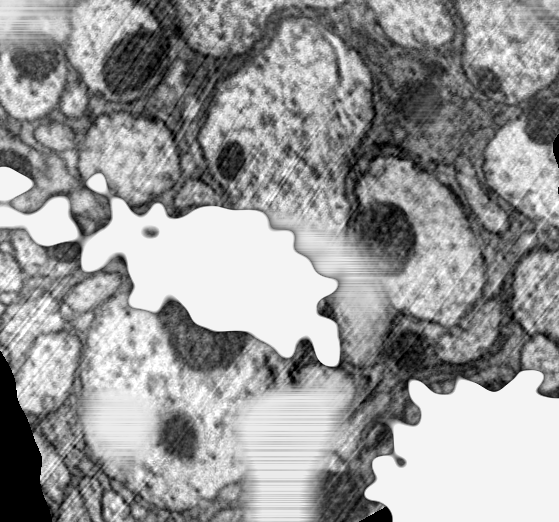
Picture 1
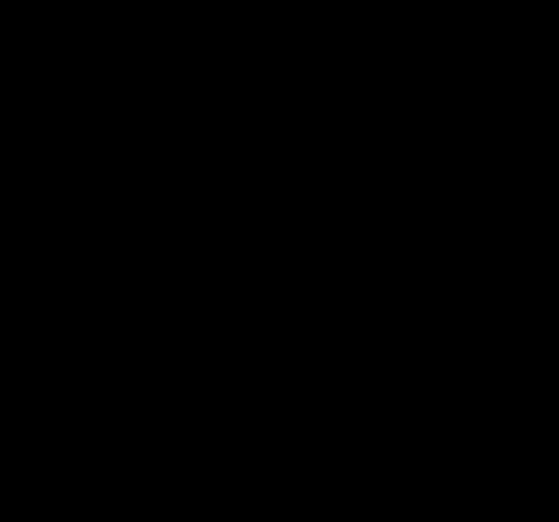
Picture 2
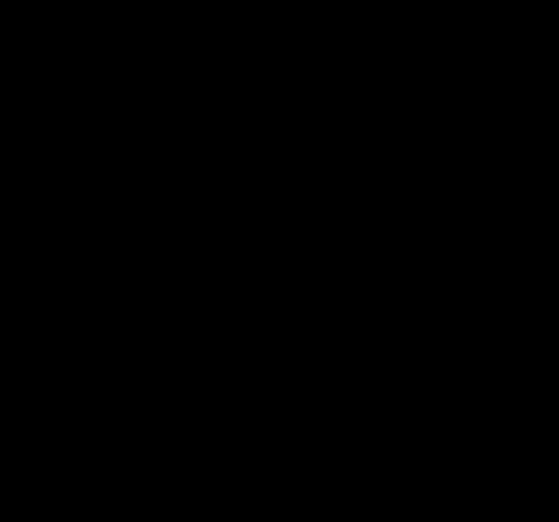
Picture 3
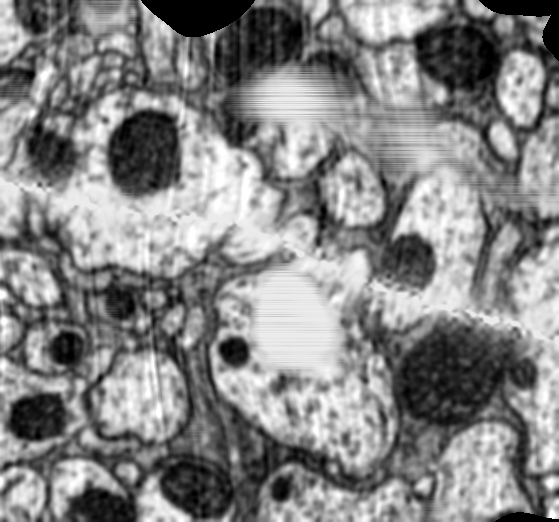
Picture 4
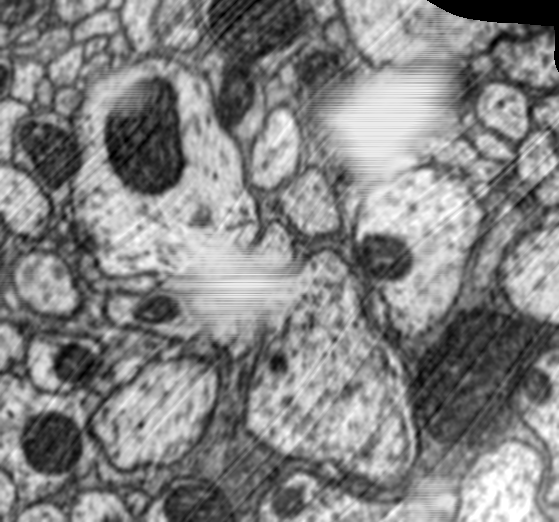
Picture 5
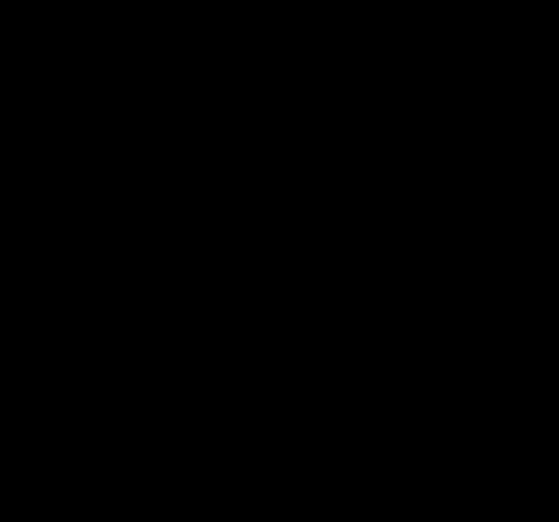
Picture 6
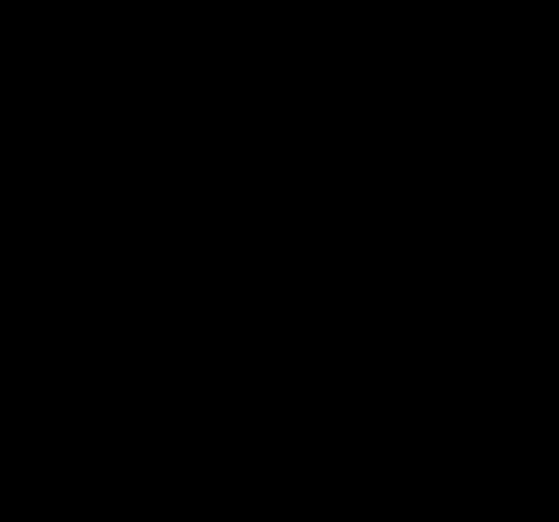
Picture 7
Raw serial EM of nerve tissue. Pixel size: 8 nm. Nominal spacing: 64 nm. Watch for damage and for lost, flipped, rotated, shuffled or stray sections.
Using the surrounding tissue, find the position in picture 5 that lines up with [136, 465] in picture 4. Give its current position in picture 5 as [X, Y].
[144, 490]

